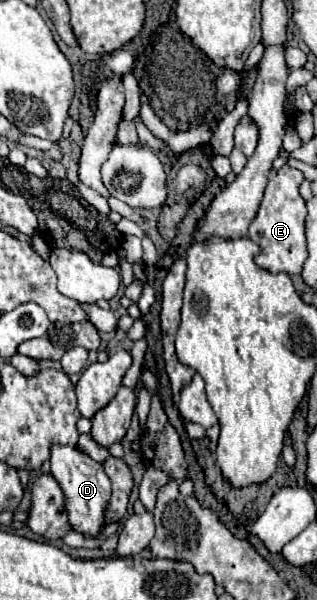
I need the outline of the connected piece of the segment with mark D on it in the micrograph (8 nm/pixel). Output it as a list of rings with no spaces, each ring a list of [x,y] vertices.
[[[53,446],[51,448],[51,474],[65,494],[69,524],[75,532],[97,538],[105,526],[105,512],[111,498],[111,480],[103,472],[103,464],[91,460],[79,448]]]

